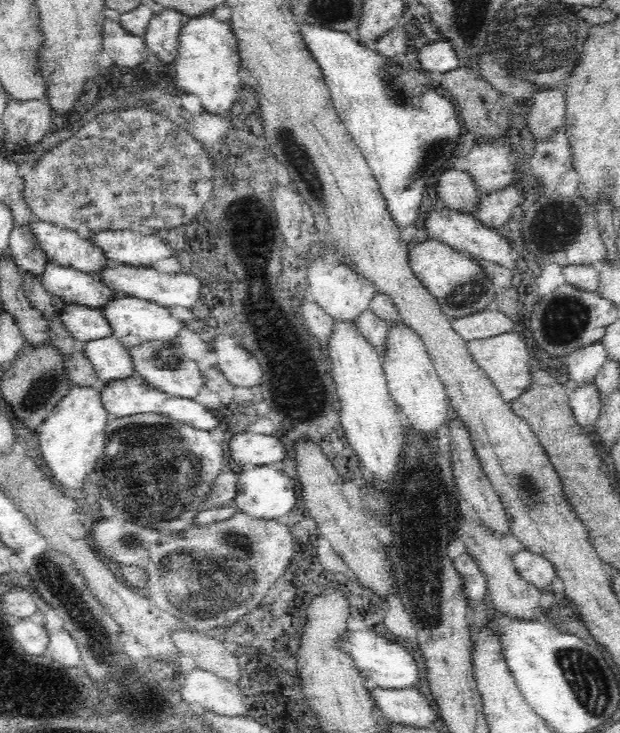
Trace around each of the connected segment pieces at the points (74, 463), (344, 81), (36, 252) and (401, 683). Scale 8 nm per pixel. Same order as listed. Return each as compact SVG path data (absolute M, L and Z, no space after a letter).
M72 385L68 392L58 401L58 404L54 406L54 408L51 410L51 413L48 414L48 416L38 425L36 426L36 430L40 430L40 436L39 436L39 446L41 450L42 457L44 458L44 461L46 462L46 465L48 468L50 468L54 480L56 482L60 483L60 485L63 486L64 489L72 492L76 492L79 494L85 494L85 492L80 492L84 486L87 488L87 476L91 472L94 471L95 464L97 463L97 460L100 456L102 456L105 453L105 445L107 444L107 436L106 436L106 425L109 421L107 410L104 408L104 403L102 402L102 391L100 388L100 385L97 386L90 386L90 385Z
M300 23L300 30L308 49L322 67L340 119L362 155L367 158L368 165L371 166L372 173L380 185L380 191L388 201L392 217L400 230L404 230L419 217L424 190L430 184L430 180L448 170L458 154L460 136L466 132L459 107L448 98L448 93L440 90L437 82L426 76L427 72L420 66L402 68L400 63L392 61L392 58L378 53L367 44L362 45L358 39L352 39L349 33L339 30L308 23Z
M32 222L14 226L9 237L8 251L14 257L14 261L22 272L26 271L40 275L49 262L46 253L40 249L40 245L38 245L38 241L33 234Z
M348 631L348 635L342 642L338 642L338 647L342 647L344 651L350 653L350 657L354 657L354 665L356 669L364 676L368 676L372 681L371 687L382 687L386 689L404 690L411 689L420 682L420 670L418 670L418 662L408 652L402 641L387 640L384 636L372 632L365 631Z

